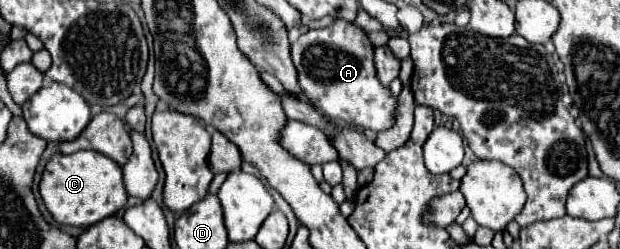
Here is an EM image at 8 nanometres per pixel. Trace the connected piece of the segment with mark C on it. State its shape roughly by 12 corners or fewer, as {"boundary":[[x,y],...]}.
{"boundary":[[55,154],[39,192],[59,224],[89,228],[127,204],[121,166]]}

